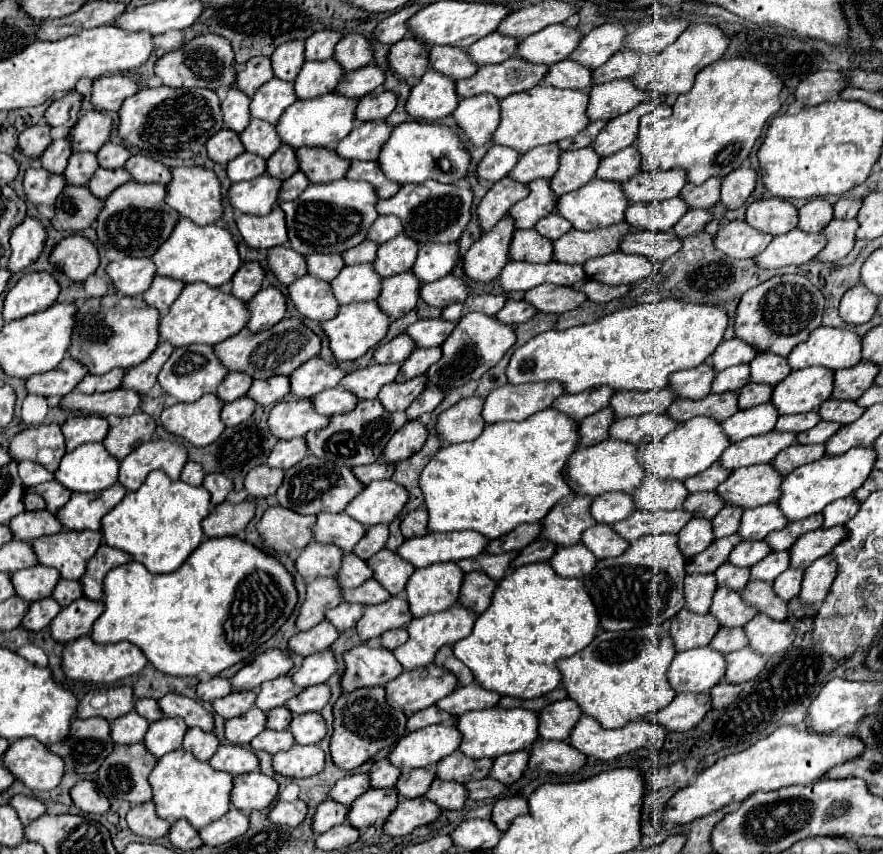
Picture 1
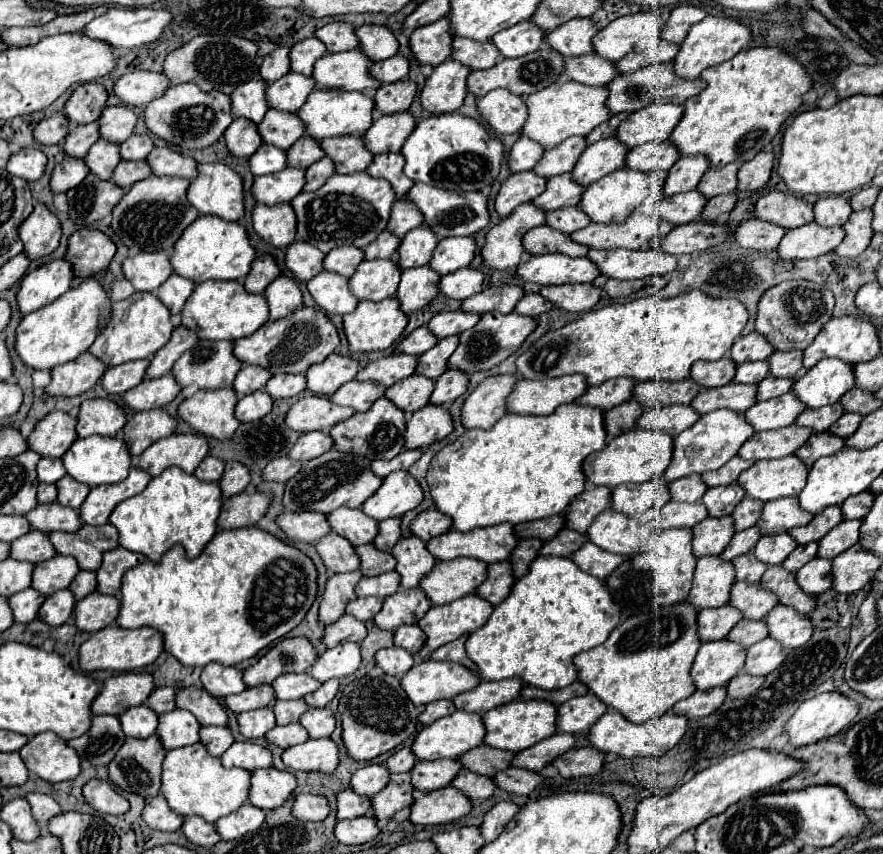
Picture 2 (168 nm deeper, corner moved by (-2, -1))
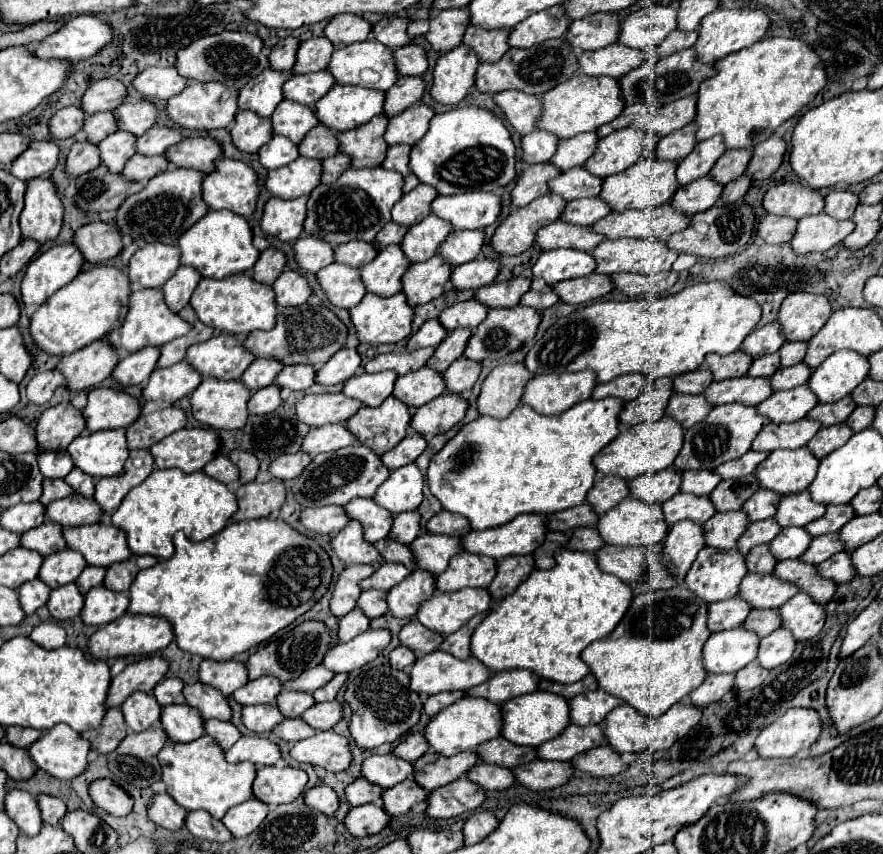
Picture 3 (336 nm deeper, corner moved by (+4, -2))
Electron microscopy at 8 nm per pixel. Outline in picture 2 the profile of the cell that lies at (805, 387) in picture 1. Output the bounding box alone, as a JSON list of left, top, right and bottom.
[792,359,852,409]

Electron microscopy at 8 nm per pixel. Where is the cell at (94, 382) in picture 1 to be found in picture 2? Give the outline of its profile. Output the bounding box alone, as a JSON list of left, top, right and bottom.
[102,359,150,393]

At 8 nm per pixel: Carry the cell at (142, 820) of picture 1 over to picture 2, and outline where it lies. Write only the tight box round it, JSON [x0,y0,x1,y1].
[142,795,182,831]

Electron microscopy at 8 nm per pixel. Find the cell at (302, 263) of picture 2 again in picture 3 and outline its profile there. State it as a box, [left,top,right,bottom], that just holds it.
[294,236,334,274]

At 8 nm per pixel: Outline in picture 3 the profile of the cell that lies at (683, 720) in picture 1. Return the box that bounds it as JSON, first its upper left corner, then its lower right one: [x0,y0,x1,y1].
[688,674,734,708]

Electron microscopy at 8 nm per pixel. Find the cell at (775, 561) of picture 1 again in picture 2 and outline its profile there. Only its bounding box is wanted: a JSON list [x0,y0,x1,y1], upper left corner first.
[782,543,818,571]

